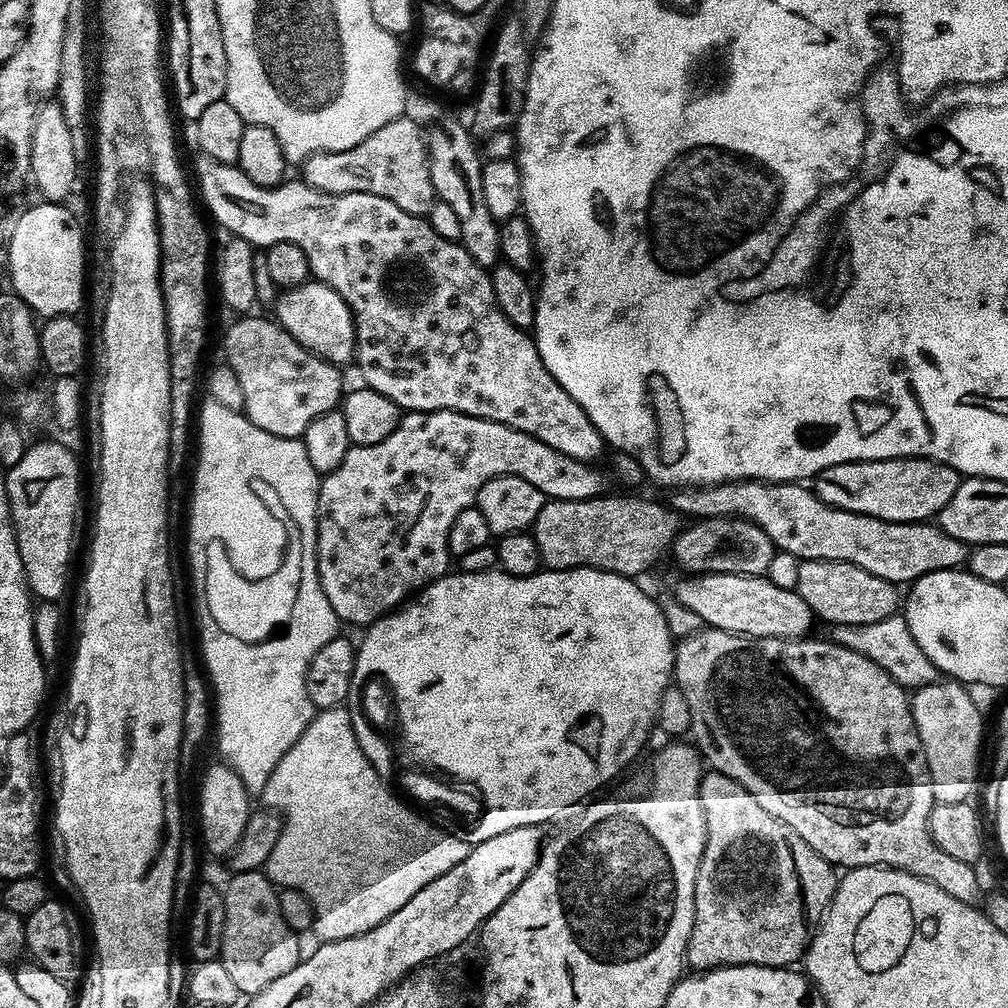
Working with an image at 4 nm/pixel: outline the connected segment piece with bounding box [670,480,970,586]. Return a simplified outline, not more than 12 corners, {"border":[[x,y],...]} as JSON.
{"border":[[800,482],[677,488],[684,518],[754,522],[800,561],[897,586],[964,568],[935,523],[832,508]]}

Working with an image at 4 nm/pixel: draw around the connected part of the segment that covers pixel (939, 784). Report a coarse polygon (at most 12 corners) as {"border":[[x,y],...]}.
{"border":[[951,678],[915,689],[937,804],[973,799],[984,720]]}

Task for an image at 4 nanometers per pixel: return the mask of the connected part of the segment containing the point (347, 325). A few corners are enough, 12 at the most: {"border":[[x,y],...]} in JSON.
{"border":[[329,284],[281,291],[275,319],[337,366],[356,355],[356,321]]}

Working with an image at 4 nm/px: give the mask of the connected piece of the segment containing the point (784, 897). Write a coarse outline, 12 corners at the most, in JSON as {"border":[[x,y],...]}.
{"border":[[715,770],[692,970],[795,965],[837,869]]}

